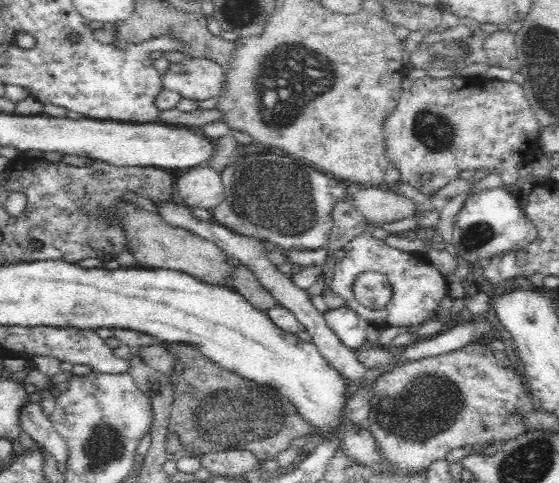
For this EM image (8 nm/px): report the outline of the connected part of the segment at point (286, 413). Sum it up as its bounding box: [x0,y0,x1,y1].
[168,343,314,462]

